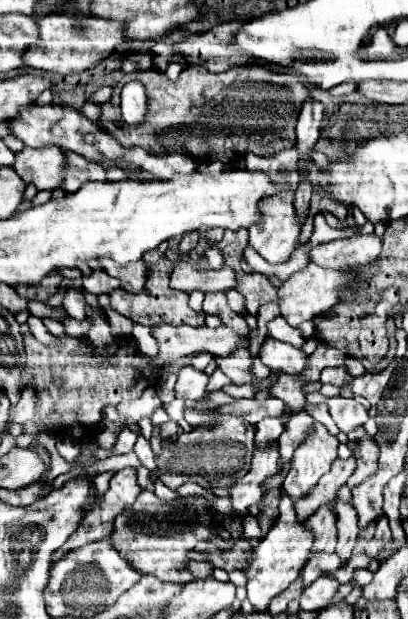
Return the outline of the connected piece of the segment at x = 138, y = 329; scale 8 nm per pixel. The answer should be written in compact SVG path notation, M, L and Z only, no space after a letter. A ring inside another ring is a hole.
M135 326L135 330L133 330L133 336L137 338L137 342L139 342L139 348L147 354L149 352L149 356L147 358L155 358L157 356L157 350L159 350L159 346L157 346L157 340L151 336L151 330L147 332L147 328L145 326Z

